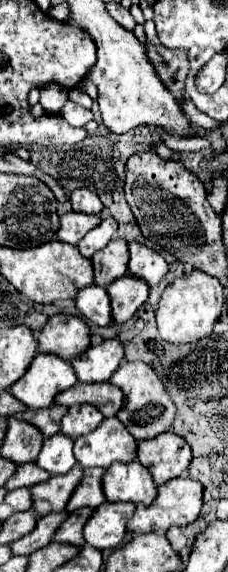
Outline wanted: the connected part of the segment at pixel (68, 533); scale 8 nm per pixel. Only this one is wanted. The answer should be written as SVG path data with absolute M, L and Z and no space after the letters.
M84 507L80 511L74 511L70 513L64 523L58 527L58 531L54 533L52 541L56 543L68 543L68 545L74 545L74 547L82 547L84 545L84 537L82 537L82 527L84 523L90 519L94 511L90 507Z

